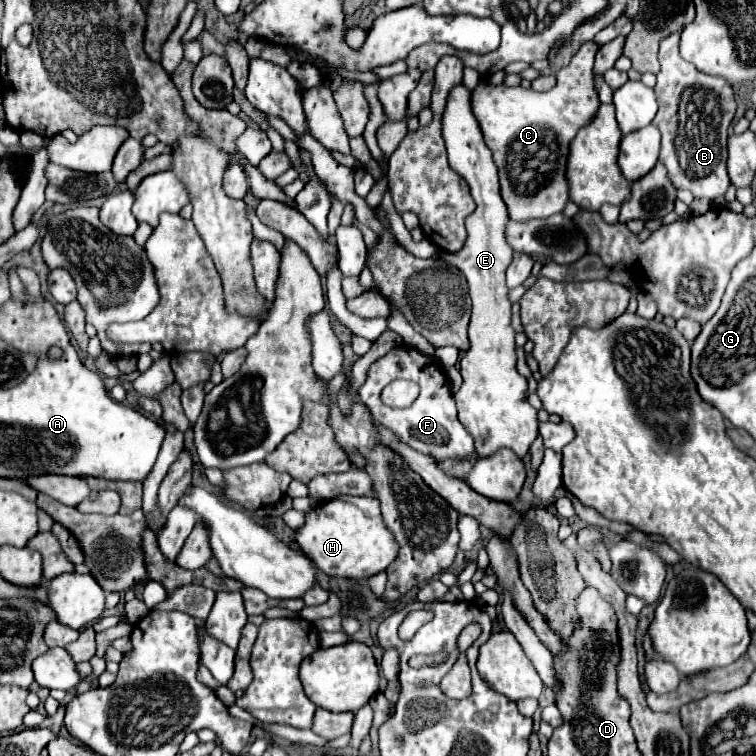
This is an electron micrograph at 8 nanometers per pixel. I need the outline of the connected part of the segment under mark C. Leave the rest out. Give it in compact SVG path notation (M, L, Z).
M593 42L583 44L571 64L557 72L557 84L549 92L525 90L521 86L491 88L483 82L473 90L473 114L479 126L485 126L485 144L493 152L493 162L499 168L501 196L511 220L549 218L551 214L563 212L569 202L569 144L579 128L591 124L601 106L593 84L593 60L597 50Z

